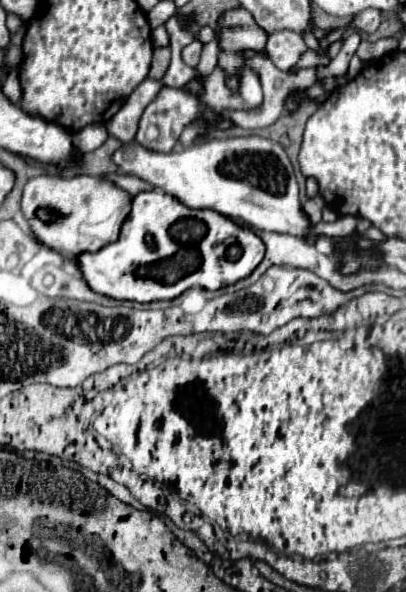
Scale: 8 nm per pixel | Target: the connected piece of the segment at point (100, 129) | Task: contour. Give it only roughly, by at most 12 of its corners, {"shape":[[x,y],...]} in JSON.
{"shape":[[86,125],[72,135],[74,149],[88,153],[108,137],[104,125]]}

